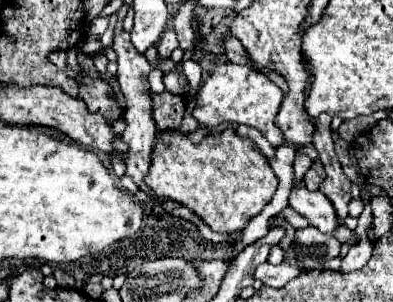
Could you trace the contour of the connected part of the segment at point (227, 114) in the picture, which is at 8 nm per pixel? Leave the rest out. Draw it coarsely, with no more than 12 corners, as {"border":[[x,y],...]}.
{"border":[[228,62],[198,90],[192,116],[208,130],[252,126],[278,148],[282,90]]}

